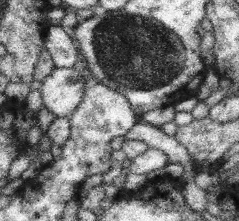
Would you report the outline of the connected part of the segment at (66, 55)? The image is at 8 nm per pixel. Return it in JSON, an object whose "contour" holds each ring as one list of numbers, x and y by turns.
{"contour":[[50,24,45,34,45,48,50,52,55,66,58,68,74,67,80,59,77,42,68,31,60,24]]}

